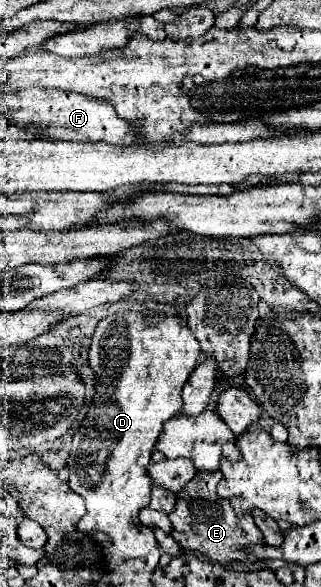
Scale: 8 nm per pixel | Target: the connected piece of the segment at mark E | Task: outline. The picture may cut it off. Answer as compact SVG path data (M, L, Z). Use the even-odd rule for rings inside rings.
M198 471L192 481L176 495L176 507L172 511L170 521L172 521L172 537L178 541L180 547L184 549L196 549L210 559L218 561L220 565L230 565L230 563L240 563L240 571L250 569L250 565L256 561L254 555L244 555L240 551L242 545L248 543L262 543L262 533L254 525L254 519L250 513L238 515L228 501L220 499L216 493L216 485L220 483L222 475L220 471Z

